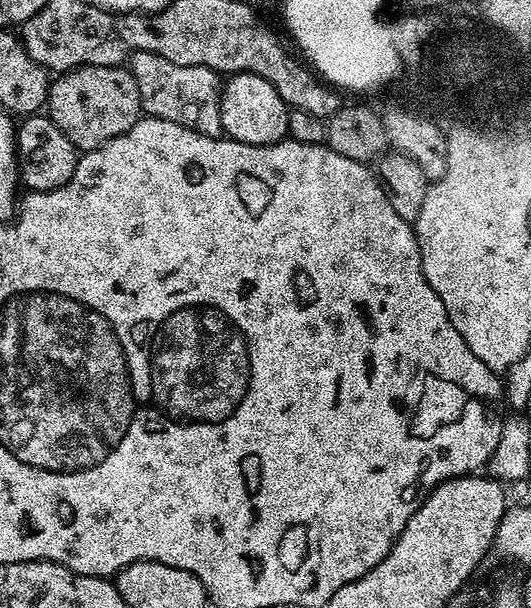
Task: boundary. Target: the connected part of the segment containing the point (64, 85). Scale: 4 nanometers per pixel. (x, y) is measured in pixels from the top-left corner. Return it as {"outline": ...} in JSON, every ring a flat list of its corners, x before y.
{"outline":[[122,65,76,67,73,71,61,72,51,82,44,107,60,133,82,153,112,141,112,137,120,137,144,115,136,77]]}

